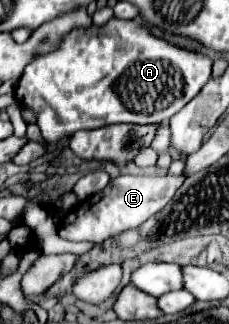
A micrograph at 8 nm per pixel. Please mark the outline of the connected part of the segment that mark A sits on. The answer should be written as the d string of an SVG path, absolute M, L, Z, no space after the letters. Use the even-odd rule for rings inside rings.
M110 18L102 28L96 28L94 24L90 28L74 28L74 32L68 32L62 38L62 44L58 44L54 52L30 62L16 88L16 98L19 103L34 106L44 140L56 142L78 130L94 130L108 124L166 122L200 92L210 78L210 70L212 60L206 54L166 42L164 38L154 36L146 24L136 20Z

